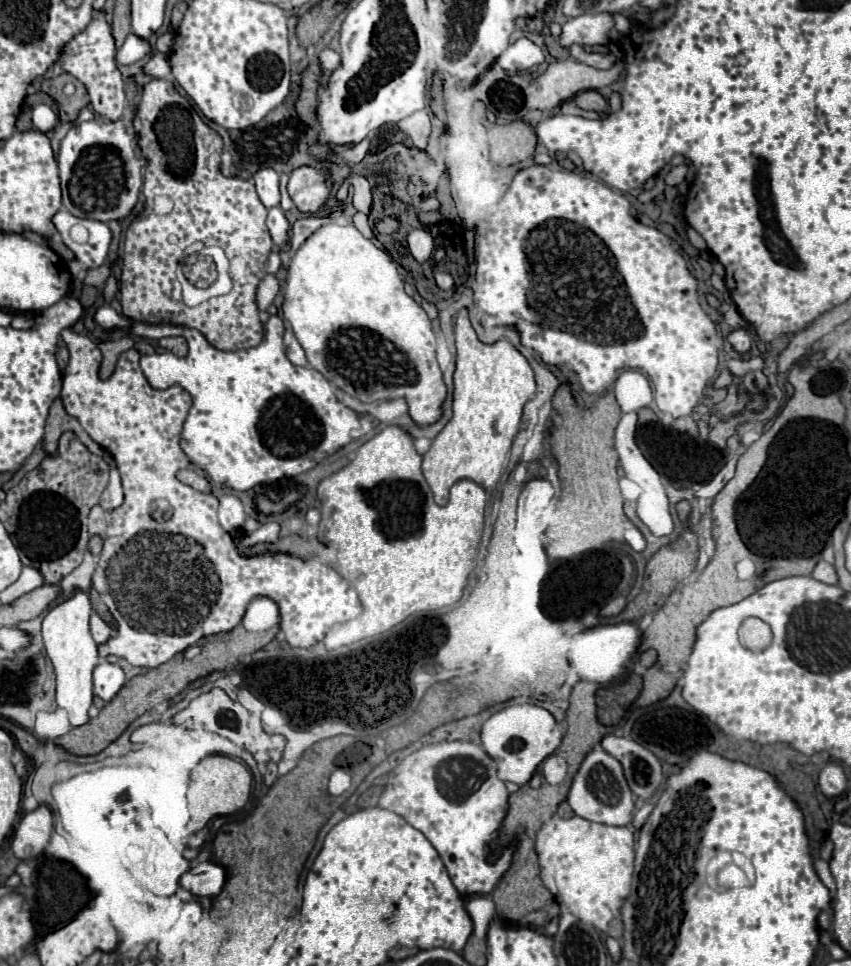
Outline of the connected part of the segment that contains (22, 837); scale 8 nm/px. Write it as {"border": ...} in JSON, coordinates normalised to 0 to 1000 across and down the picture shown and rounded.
{"border":[[[47,834],[40,841],[31,841],[14,870],[16,884],[21,888],[40,888],[42,884],[49,884],[49,880],[59,872],[61,855],[63,855],[63,845],[59,836]]]}

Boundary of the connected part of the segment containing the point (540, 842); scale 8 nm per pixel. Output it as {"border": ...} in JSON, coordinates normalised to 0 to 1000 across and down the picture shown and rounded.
{"border":[[[651,845],[630,863],[630,880],[637,899],[639,917],[653,928],[656,936],[675,944],[689,957],[698,957],[705,965],[731,971],[729,938],[740,923],[745,901],[745,857],[724,857],[684,849],[679,845]]]}

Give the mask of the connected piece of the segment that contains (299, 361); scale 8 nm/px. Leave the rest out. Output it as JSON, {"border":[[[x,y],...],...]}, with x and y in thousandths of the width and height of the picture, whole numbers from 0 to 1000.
{"border":[[[341,340],[334,344],[334,358],[336,358],[338,373],[341,373],[345,379],[360,379],[357,360],[353,358],[353,354],[348,352],[348,348],[345,348],[345,344],[343,344]]]}

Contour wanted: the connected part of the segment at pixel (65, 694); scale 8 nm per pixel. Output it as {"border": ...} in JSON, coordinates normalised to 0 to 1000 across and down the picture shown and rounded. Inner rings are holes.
{"border":[[[89,613],[89,617],[63,627],[49,644],[49,660],[56,681],[66,694],[66,729],[78,735],[85,752],[99,752],[106,745],[108,733],[108,694],[115,687],[115,669],[106,656],[103,642],[108,636],[108,625],[101,613]]]}

